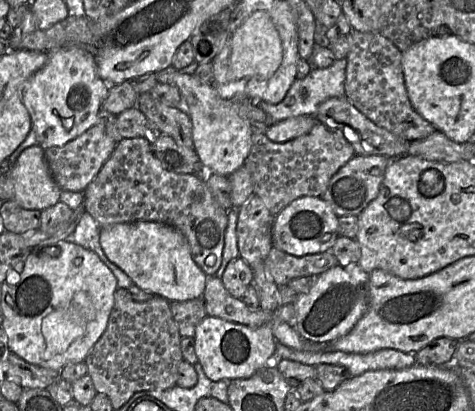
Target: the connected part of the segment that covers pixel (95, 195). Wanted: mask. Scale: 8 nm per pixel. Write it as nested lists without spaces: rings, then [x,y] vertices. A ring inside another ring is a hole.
[[[149,136],[119,140],[109,159],[82,192],[85,212],[101,226],[137,221],[171,225],[185,236],[192,259],[206,276],[215,276],[221,266],[227,211],[219,206],[197,175],[164,169],[153,153]]]

